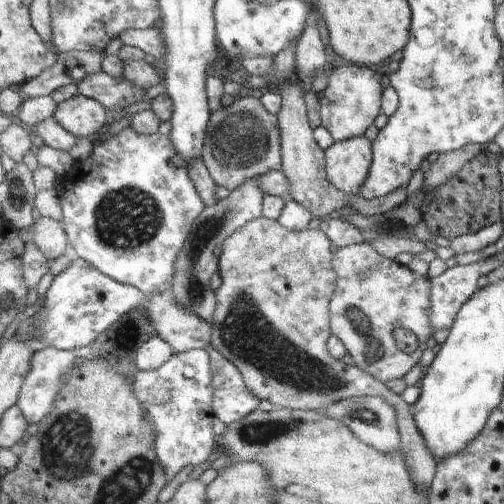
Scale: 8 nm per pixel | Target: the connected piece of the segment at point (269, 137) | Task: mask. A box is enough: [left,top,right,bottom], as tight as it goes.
[201,97,281,190]

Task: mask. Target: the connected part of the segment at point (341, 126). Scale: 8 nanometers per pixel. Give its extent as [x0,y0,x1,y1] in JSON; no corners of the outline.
[317,62,387,142]

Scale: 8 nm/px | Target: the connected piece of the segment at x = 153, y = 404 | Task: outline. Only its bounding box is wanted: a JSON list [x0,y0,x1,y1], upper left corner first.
[132,349,218,487]

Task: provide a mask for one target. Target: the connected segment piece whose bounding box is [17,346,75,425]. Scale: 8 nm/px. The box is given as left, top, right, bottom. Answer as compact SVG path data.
M40 347L33 354L29 375L25 376L25 382L21 384L20 398L17 400L18 408L21 408L28 424L36 425L51 411L58 391L61 389L61 379L68 377L75 362L74 350L57 349L56 347Z

